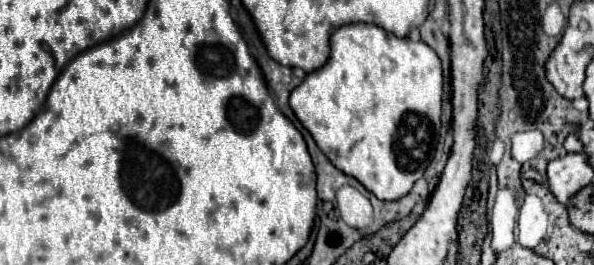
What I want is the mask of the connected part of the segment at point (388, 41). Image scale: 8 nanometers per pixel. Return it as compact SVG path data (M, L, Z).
M342 25L330 37L328 63L306 75L290 95L290 107L298 121L312 133L316 145L328 155L332 165L358 179L382 201L404 197L434 159L440 135L442 67L438 55L422 41L398 39L376 25Z

